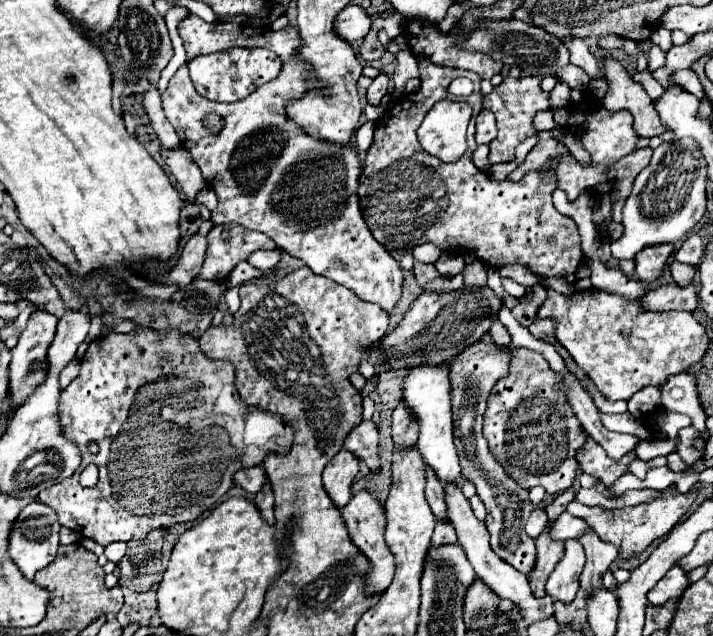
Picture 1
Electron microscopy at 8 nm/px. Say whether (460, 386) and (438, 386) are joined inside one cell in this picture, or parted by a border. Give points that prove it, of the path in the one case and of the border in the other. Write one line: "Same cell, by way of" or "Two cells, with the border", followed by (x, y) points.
Two cells, with the border (447, 364), (448, 378), (451, 386), (450, 396), (452, 405), (454, 444), (456, 445), (456, 450), (459, 454), (461, 466)

